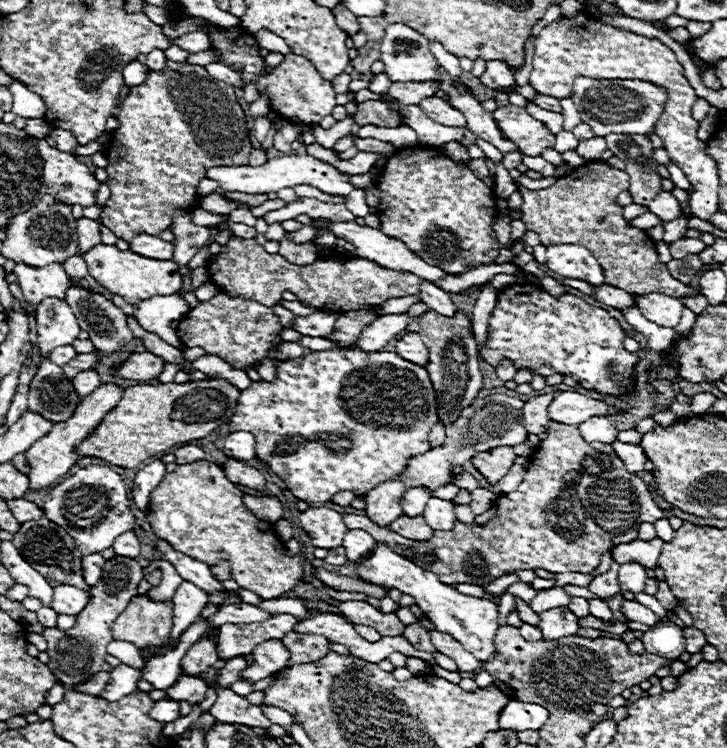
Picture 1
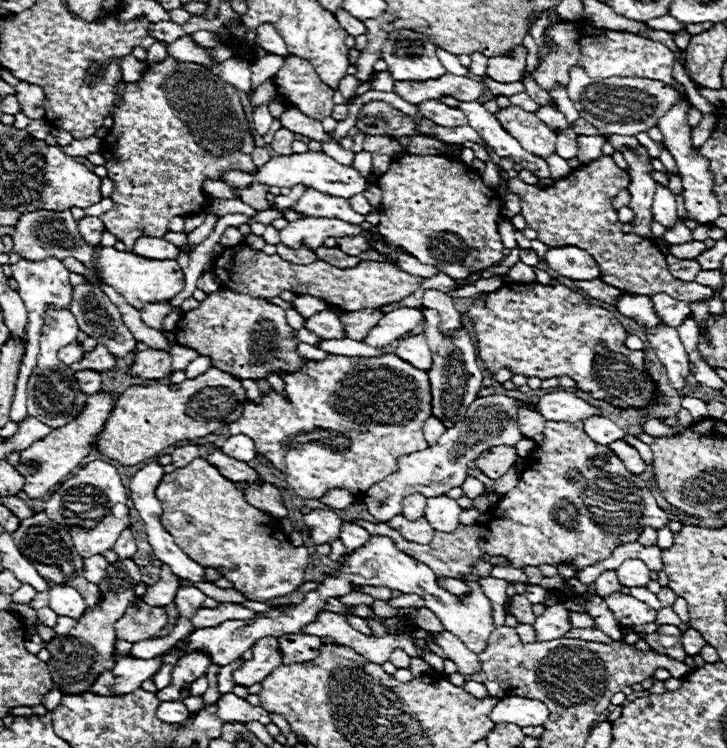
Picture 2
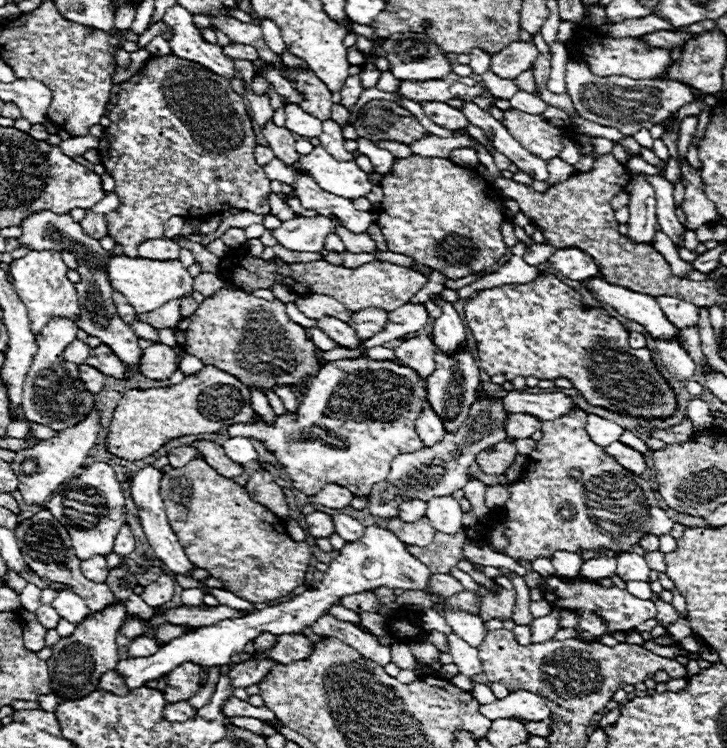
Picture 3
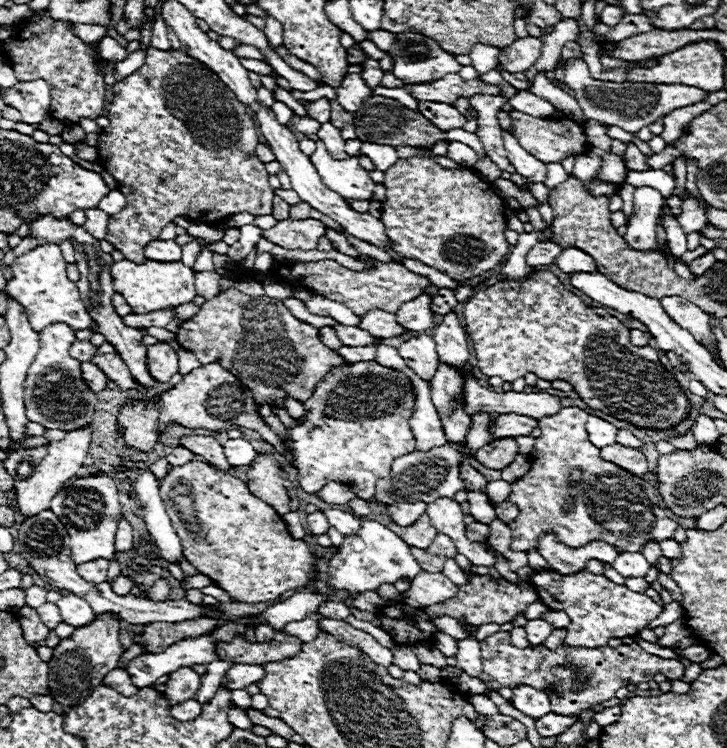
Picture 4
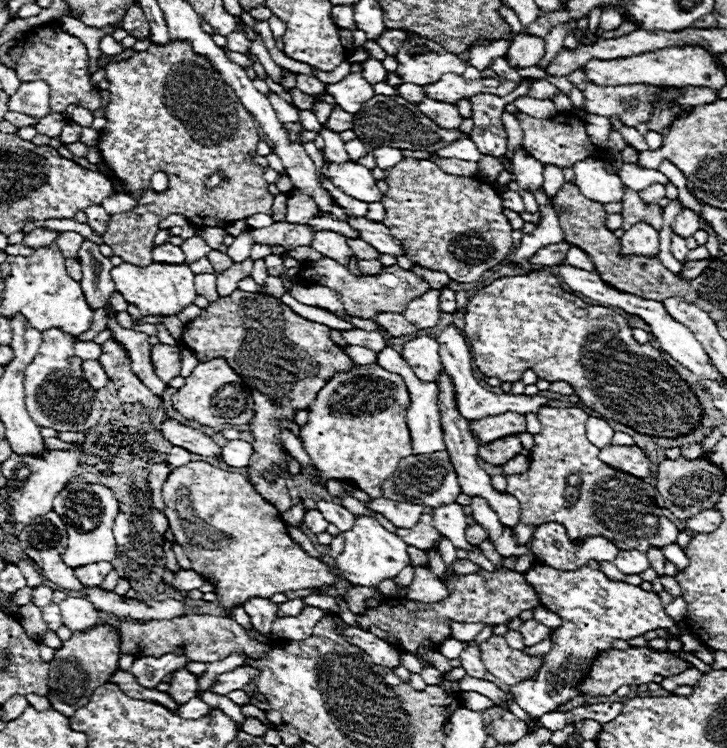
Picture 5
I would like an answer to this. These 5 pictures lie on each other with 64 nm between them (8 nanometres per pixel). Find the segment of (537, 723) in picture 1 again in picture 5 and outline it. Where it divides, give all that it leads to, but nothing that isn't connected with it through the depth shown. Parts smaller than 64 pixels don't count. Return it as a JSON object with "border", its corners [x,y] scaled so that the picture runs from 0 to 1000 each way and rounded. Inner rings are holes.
{"border":[[[737,754],[721,765],[721,773],[729,778],[729,783],[735,783],[746,810],[768,821],[773,829],[773,834],[757,848],[759,866],[748,877],[748,888],[740,896],[737,906],[704,917],[710,941],[732,960],[743,960],[746,955],[762,949],[770,939],[795,930],[795,914],[812,898],[817,880],[828,869],[839,869],[845,856],[878,853],[908,840],[933,840],[944,845],[949,842],[941,826],[924,829],[913,818],[905,794],[889,791],[880,783],[869,783],[864,778],[845,778],[825,762],[814,762],[809,757],[773,765],[748,754]],[[634,925],[633,934],[635,941],[651,951],[663,951],[669,947],[677,945],[678,939],[669,930],[659,928],[656,925]]]}

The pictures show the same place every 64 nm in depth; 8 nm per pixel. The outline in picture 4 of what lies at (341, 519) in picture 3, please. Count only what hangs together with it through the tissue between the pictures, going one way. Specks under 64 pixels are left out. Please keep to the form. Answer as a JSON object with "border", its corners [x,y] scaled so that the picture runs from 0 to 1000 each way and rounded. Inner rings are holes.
{"border":[[[451,679],[451,682],[446,682],[446,687],[448,687],[454,703],[459,703],[470,717],[487,714],[495,706],[495,695],[487,693],[481,684],[473,684],[465,679]]]}

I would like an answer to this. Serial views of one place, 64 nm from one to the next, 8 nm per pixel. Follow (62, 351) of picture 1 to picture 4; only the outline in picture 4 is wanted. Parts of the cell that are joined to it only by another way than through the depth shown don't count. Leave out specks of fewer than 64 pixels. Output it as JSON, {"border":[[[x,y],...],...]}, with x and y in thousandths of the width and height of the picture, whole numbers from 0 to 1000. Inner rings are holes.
{"border":[[[105,455],[105,457],[96,463],[96,476],[105,479],[105,481],[110,481],[110,484],[121,484],[124,479],[129,479],[129,471],[132,471],[132,468],[135,468],[135,465],[132,465],[129,460]]]}

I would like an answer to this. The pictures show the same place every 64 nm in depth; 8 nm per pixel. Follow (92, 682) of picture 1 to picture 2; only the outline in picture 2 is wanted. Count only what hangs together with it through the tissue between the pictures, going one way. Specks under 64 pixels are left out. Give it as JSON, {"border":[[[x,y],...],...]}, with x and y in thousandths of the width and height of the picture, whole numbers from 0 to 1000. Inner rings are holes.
{"border":[[[140,898],[135,904],[135,909],[129,912],[129,917],[124,920],[124,925],[140,928],[140,930],[154,930],[157,928],[157,901],[154,898]]]}

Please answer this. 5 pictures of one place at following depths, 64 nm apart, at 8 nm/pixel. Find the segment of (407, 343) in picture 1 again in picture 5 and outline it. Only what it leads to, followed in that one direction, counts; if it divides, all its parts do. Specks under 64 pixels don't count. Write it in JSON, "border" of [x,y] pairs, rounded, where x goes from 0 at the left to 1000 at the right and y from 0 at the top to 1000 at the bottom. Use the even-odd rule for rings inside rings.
{"border":[[[578,449],[556,460],[553,476],[580,511],[597,511],[597,505],[602,505],[602,500],[611,495],[605,481],[605,463],[591,449]]]}

